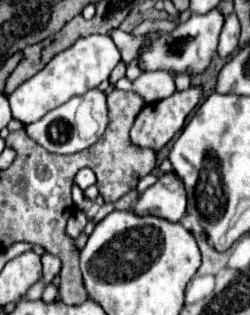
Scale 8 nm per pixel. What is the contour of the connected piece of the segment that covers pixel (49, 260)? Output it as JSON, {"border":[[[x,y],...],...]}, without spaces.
{"border":[[[44,253],[44,255],[42,255],[42,265],[44,265],[44,277],[42,277],[42,281],[44,281],[44,285],[50,285],[52,279],[54,279],[56,275],[60,275],[60,265],[62,265],[62,261],[60,261],[58,257],[50,255],[50,253]]]}

